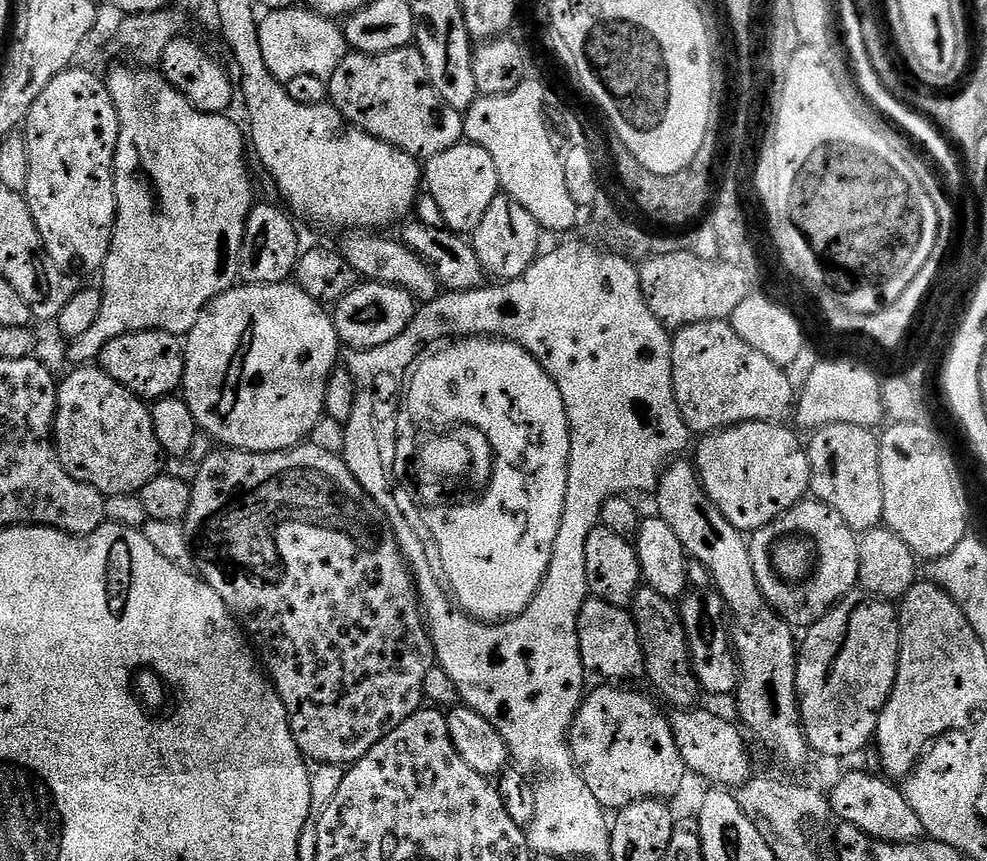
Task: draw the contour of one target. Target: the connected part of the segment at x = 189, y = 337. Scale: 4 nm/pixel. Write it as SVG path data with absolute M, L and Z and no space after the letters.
M295 282L282 284L245 284L233 286L221 296L215 296L198 314L198 322L186 334L184 340L184 383L182 399L188 404L190 414L196 419L196 427L207 434L217 445L226 448L237 448L243 452L284 452L287 448L295 448L311 437L312 431L325 415L324 399L330 374L338 367L342 356L340 336L336 333L336 321L321 301L310 298Z

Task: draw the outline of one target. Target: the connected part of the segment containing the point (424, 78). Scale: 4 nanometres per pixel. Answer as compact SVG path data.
M416 46L399 48L393 52L383 52L377 56L367 56L364 52L353 51L341 62L331 79L328 80L328 95L333 108L342 113L347 120L378 137L403 152L427 162L432 157L450 150L465 139L464 118L458 109L444 103L428 79L426 62Z

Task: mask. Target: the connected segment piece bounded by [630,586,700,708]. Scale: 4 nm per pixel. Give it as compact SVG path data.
M647 586L636 589L630 611L643 646L645 677L660 692L661 696L676 708L690 708L697 702L700 687L692 672L692 659L679 609L675 603Z

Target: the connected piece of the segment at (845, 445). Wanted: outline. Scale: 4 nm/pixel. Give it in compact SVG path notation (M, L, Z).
M828 424L825 428L815 429L811 433L812 441L807 441L808 461L812 467L811 495L815 499L830 505L852 531L857 534L869 532L872 528L881 527L884 518L882 506L882 474L880 473L880 441L877 433L870 428L850 426L849 424Z

